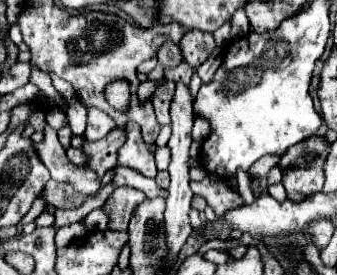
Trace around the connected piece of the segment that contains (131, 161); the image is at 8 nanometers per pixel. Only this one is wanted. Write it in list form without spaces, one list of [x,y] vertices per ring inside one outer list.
[[[129,123],[127,127],[129,127],[129,137],[121,147],[119,165],[137,169],[141,175],[157,175],[153,153],[149,153],[145,141],[141,139],[141,131],[133,123]]]

